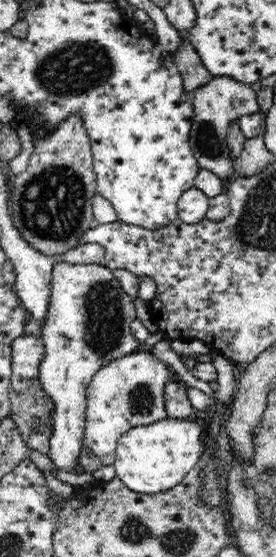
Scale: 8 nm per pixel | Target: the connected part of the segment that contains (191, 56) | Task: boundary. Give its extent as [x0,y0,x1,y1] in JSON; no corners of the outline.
[173,37,214,94]

